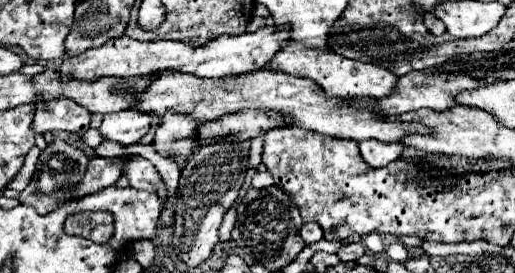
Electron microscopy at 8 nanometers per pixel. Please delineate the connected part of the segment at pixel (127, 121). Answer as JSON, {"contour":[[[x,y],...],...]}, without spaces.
{"contour":[[[125,109],[119,113],[105,115],[99,133],[103,135],[103,139],[111,139],[121,145],[131,145],[137,143],[143,135],[147,135],[151,125],[153,125],[151,115],[141,115],[137,111]]]}

